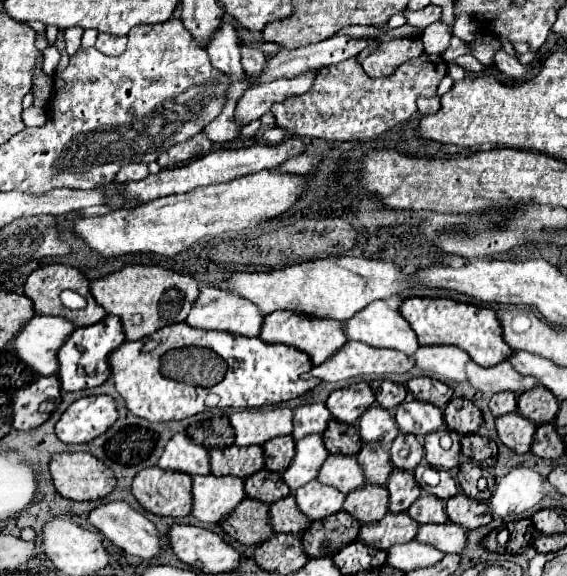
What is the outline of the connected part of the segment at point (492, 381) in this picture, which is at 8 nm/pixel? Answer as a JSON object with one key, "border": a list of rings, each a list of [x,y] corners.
{"border":[[[469,361],[467,377],[475,389],[489,393],[489,395],[501,393],[501,391],[505,391],[505,387],[511,387],[513,393],[521,395],[527,389],[533,389],[535,385],[539,385],[535,377],[527,377],[527,375],[521,375],[519,371],[515,371],[509,361],[503,361],[493,367],[481,367],[481,365]]]}

